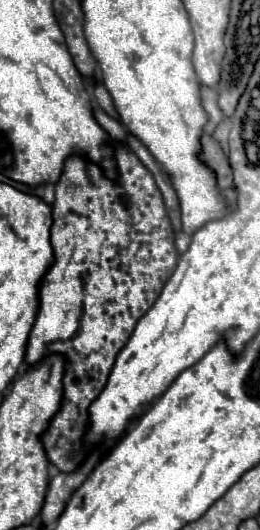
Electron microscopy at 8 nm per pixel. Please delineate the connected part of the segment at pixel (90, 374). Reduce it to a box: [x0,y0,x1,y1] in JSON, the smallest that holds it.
[27,144,179,472]

